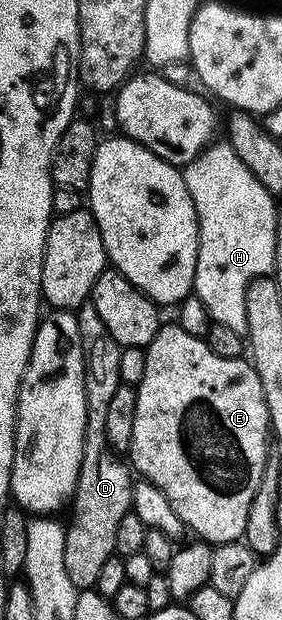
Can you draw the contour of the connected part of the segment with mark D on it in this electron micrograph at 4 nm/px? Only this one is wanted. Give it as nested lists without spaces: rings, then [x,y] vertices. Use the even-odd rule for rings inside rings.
[[[91,302],[80,305],[76,312],[78,330],[84,335],[84,389],[86,390],[86,430],[82,446],[82,466],[78,470],[76,493],[70,501],[72,521],[67,521],[66,575],[77,590],[95,589],[98,573],[106,558],[114,555],[114,537],[122,518],[132,511],[133,473],[129,465],[107,444],[105,419],[109,403],[120,386],[118,354],[121,346],[110,338],[98,310]]]

